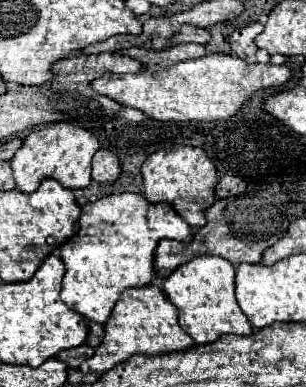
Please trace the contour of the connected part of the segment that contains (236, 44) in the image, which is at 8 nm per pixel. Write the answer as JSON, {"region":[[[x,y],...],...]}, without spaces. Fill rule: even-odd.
{"region":[[[254,21],[254,23],[246,25],[246,27],[236,29],[236,31],[230,35],[230,39],[228,39],[232,53],[238,55],[238,57],[244,59],[244,61],[256,61],[254,55],[256,55],[258,47],[256,47],[254,39],[256,39],[256,35],[258,35],[262,29],[264,29],[264,25],[262,25],[260,21]]]}

